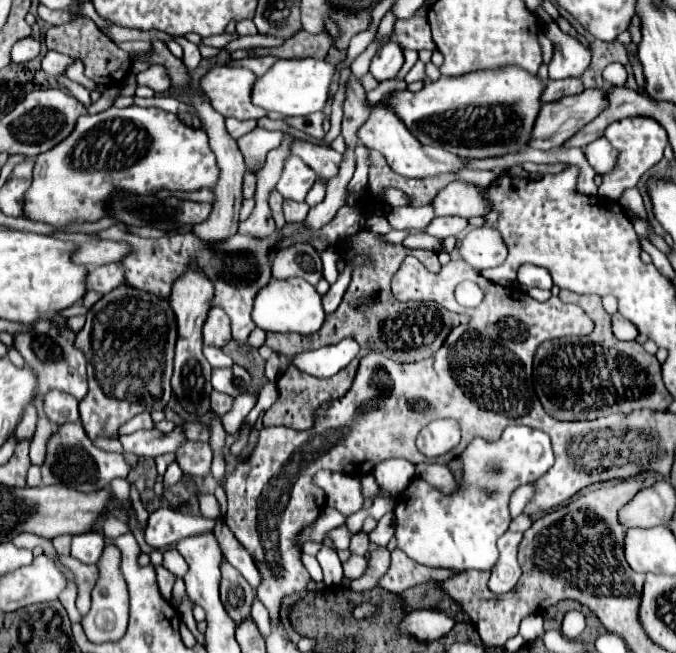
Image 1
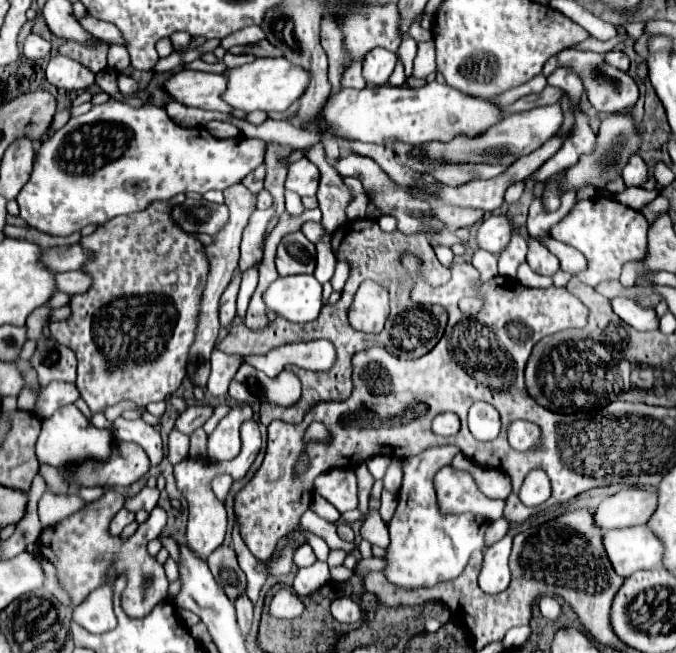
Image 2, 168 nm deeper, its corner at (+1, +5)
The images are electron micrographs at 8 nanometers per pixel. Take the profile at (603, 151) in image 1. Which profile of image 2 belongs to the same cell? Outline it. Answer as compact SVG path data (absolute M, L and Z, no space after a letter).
M634 155L634 159L630 159L630 163L624 167L622 179L628 187L642 187L648 181L648 165L644 163L644 159L640 155Z

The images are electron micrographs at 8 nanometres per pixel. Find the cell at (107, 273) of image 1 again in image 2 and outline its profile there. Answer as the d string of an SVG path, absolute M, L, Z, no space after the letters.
M84 271L56 273L54 281L56 281L56 289L66 293L66 295L76 295L80 291L86 291L86 287L90 287L90 279Z

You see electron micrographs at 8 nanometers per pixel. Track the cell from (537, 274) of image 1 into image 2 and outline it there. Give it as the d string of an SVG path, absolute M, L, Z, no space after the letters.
M530 239L526 261L530 263L530 267L532 267L536 273L548 275L548 277L552 277L552 275L560 269L558 257L552 255L550 249L548 249L546 245L542 245L538 239Z

